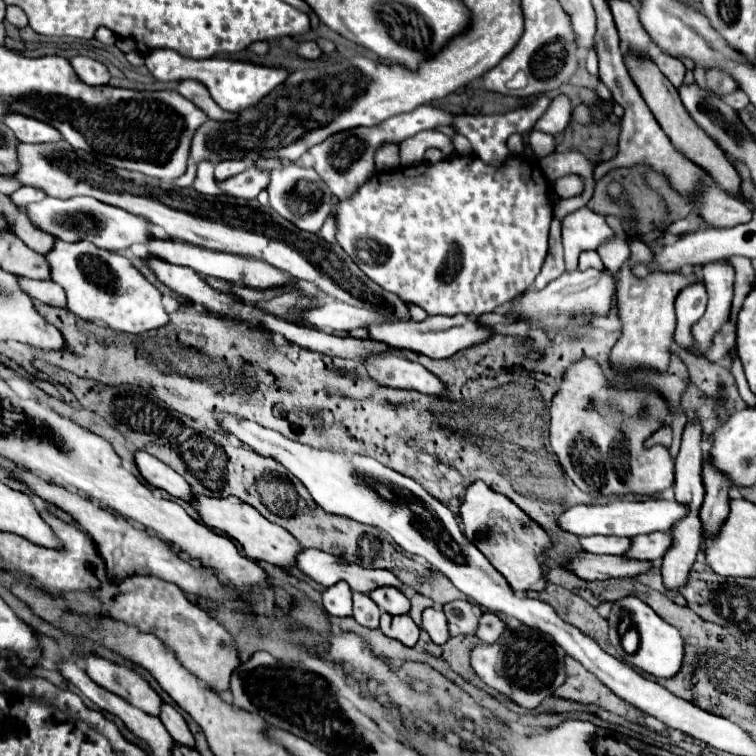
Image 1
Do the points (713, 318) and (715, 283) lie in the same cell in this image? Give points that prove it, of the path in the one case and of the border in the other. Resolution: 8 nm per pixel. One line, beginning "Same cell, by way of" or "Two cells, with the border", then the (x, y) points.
Same cell, by way of (719, 301)

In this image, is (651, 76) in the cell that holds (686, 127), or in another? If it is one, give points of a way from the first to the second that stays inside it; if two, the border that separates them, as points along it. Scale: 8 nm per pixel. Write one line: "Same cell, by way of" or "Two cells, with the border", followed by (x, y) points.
Same cell, by way of (664, 106)

